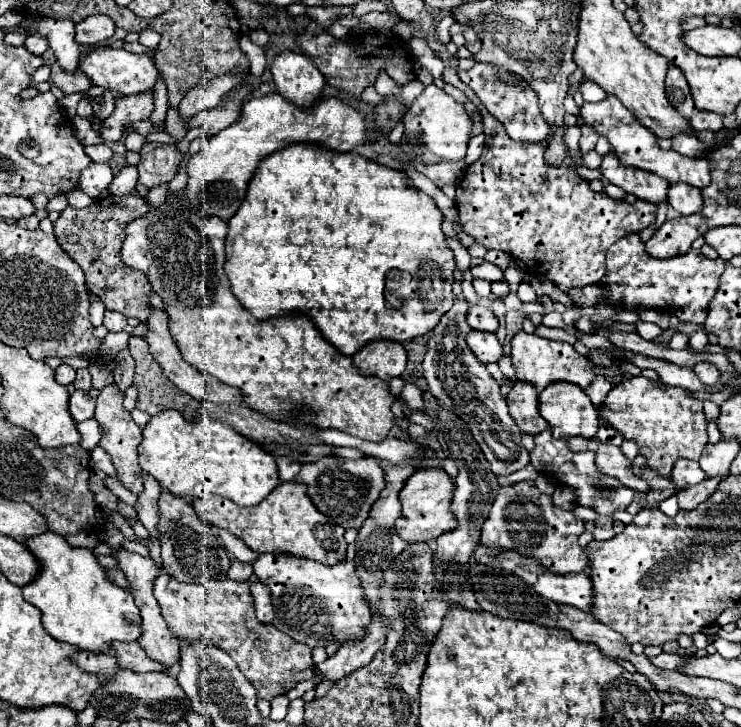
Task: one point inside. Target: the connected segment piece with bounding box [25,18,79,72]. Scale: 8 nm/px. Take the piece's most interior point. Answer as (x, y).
(60, 32)

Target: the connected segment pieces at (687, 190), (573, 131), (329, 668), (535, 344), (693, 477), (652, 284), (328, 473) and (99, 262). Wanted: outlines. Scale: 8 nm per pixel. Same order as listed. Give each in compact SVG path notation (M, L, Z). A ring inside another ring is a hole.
M671 182L667 204L673 206L679 214L693 214L695 210L701 210L701 192L685 182Z
M566 127L564 140L569 148L569 151L578 157L578 155L583 155L579 148L579 139L581 137L581 130L579 127Z
M375 616L373 622L367 626L367 634L363 640L341 646L333 658L327 658L323 664L317 664L317 684L325 680L339 682L341 678L363 668L365 664L369 664L369 660L373 660L373 654L381 648L381 642L385 642L385 624Z
M523 330L511 340L511 360L517 370L517 378L521 382L533 384L539 392L545 390L551 382L571 382L585 388L589 386L593 376L597 376L593 370L593 364L587 358L579 356L571 344L545 340L535 334L527 334Z
M677 460L673 470L671 470L671 476L669 476L675 484L675 490L685 490L687 486L691 484L699 484L705 480L705 474L701 474L701 466L699 462L693 462L693 460Z
M627 234L625 238L621 238L621 242L613 244L607 251L607 276L605 276L605 284L607 284L607 300L599 302L595 306L595 312L601 318L611 318L613 314L627 310L627 312L643 312L643 310L667 310L669 314L675 314L681 322L693 322L693 324L703 324L707 318L707 308L711 298L715 296L717 288L719 288L719 278L723 274L725 262L721 258L717 260L709 260L705 258L699 250L689 250L687 254L675 256L675 258L667 258L667 260L657 260L651 258L645 252L645 244L639 240L639 234ZM619 300L623 300L623 308L619 308Z
M339 456L323 458L315 464L301 466L299 474L293 482L301 482L307 486L307 496L317 506L319 512L329 516L335 524L343 528L361 528L361 522L367 518L369 506L377 500L381 488L385 488L385 480L381 468L377 466L377 458L361 458L361 460L347 460Z
M125 194L125 196L105 196L97 198L91 206L75 210L67 206L61 216L53 222L55 240L59 246L83 268L85 282L93 294L101 298L107 310L121 312L125 316L133 316L143 322L149 316L149 280L143 280L143 274L135 268L129 268L121 260L121 244L125 240L125 228L135 214L145 214L149 210L147 202L141 196Z

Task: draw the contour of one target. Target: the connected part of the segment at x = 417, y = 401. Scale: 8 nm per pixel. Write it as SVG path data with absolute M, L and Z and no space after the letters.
M405 384L401 396L399 396L411 410L421 410L423 406L423 398L421 398L421 390L413 384Z

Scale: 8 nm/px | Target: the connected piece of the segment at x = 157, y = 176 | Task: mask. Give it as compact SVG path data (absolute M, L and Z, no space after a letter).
M149 142L141 148L141 162L137 164L137 172L139 178L137 182L141 186L145 186L147 190L159 186L159 184L167 184L175 178L181 162L183 162L183 154L177 146L169 146L169 144L157 144L157 142Z

